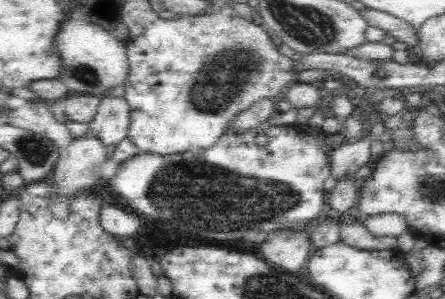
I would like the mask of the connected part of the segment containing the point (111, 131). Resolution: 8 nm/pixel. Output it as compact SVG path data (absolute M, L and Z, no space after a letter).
M107 93L100 97L98 110L89 130L104 143L104 146L118 145L127 139L129 125L130 107L124 96Z

